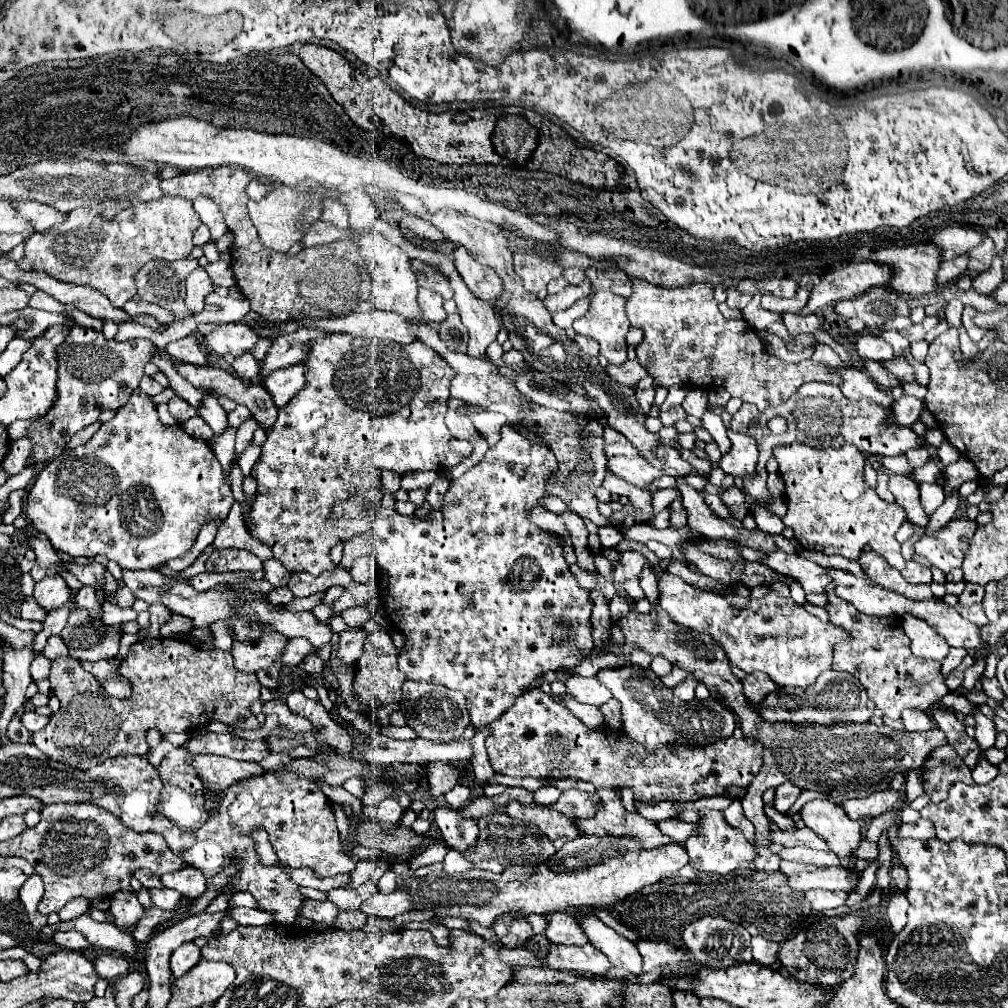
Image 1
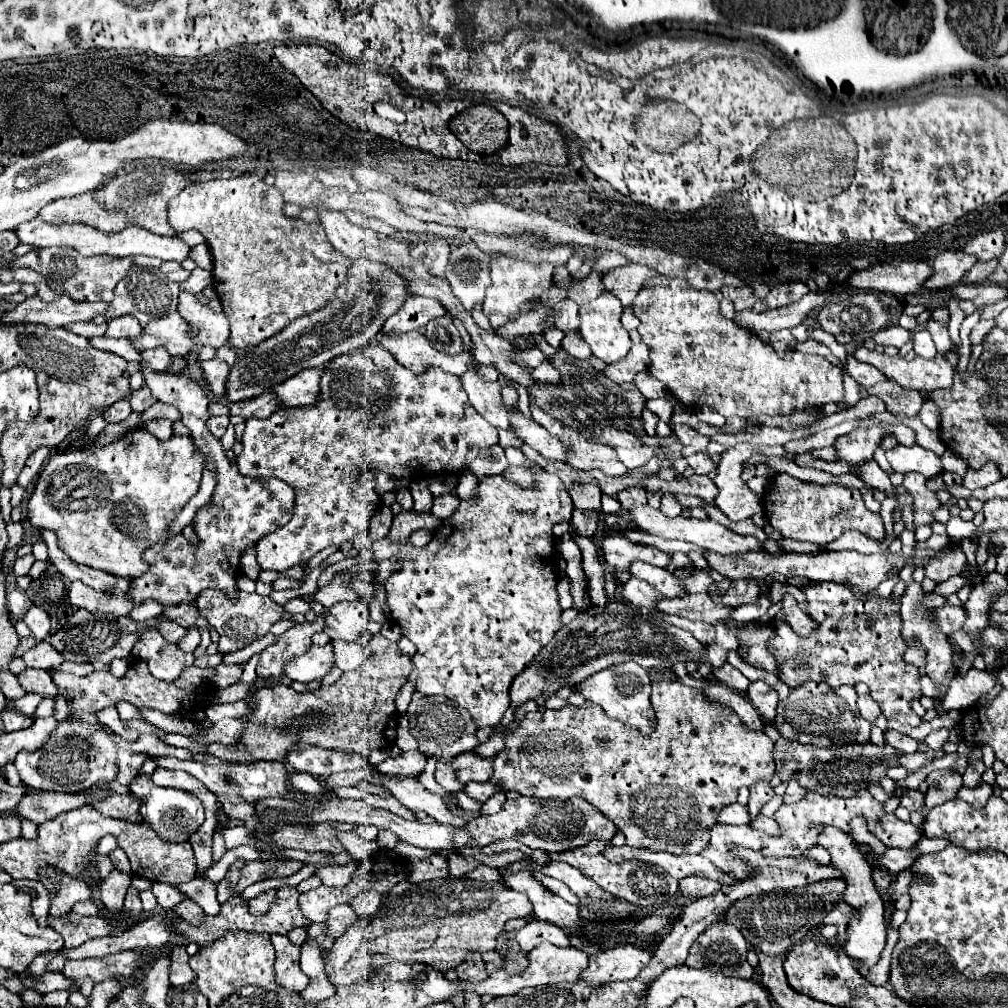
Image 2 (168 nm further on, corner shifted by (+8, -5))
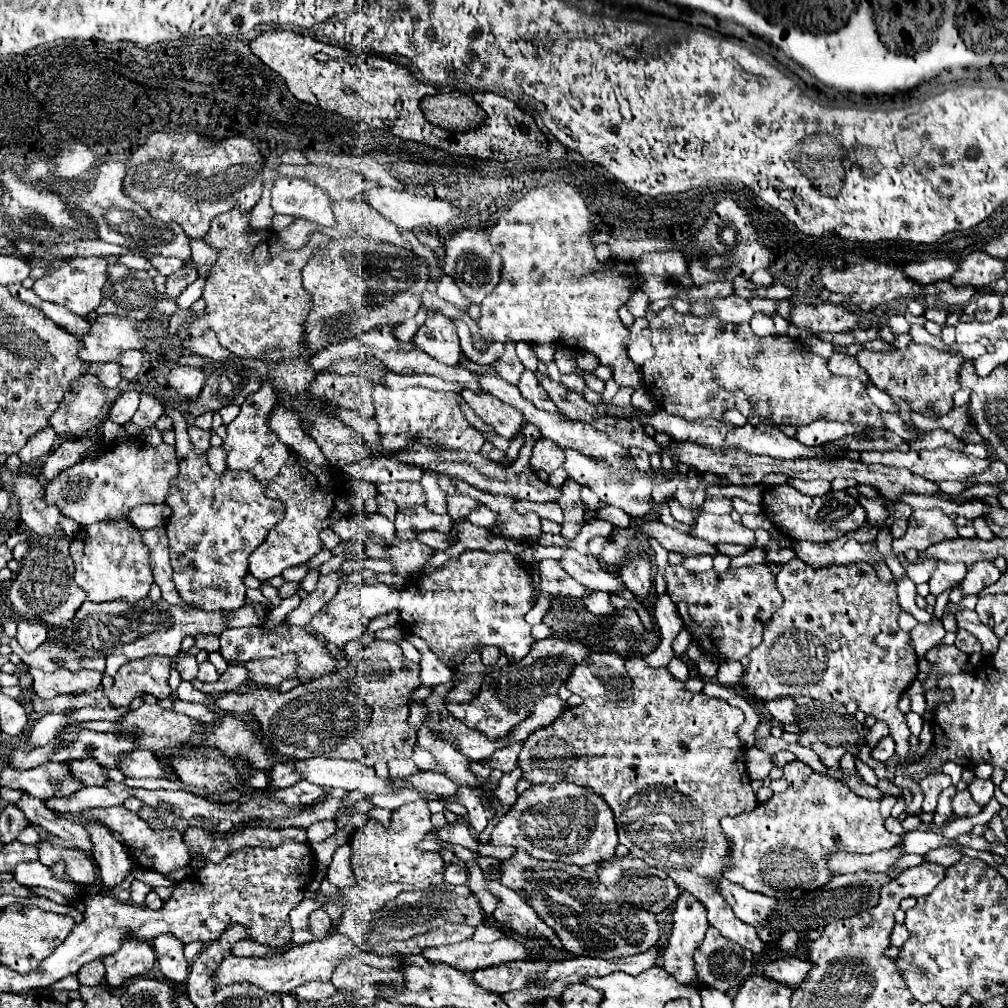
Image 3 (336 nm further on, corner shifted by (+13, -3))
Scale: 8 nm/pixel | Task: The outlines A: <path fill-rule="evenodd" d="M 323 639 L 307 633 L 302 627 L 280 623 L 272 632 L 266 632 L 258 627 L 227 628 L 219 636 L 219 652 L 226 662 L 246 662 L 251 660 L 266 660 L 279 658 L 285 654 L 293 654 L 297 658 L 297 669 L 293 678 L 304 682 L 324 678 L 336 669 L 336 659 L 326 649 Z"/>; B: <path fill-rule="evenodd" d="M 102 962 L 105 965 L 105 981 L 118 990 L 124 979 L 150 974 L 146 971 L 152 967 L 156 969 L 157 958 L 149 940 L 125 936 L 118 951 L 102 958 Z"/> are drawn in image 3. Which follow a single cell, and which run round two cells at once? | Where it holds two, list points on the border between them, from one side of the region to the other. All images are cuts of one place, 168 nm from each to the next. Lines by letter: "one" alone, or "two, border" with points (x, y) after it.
A: one
B: one

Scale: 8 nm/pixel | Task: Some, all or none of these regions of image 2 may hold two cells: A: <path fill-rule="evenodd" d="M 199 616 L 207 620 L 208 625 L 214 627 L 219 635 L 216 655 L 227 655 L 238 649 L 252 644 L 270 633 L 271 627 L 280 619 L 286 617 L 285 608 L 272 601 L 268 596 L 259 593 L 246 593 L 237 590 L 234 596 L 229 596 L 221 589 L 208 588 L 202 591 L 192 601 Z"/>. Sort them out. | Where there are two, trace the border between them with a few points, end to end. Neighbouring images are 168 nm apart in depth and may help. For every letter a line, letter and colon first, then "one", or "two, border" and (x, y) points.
A: one

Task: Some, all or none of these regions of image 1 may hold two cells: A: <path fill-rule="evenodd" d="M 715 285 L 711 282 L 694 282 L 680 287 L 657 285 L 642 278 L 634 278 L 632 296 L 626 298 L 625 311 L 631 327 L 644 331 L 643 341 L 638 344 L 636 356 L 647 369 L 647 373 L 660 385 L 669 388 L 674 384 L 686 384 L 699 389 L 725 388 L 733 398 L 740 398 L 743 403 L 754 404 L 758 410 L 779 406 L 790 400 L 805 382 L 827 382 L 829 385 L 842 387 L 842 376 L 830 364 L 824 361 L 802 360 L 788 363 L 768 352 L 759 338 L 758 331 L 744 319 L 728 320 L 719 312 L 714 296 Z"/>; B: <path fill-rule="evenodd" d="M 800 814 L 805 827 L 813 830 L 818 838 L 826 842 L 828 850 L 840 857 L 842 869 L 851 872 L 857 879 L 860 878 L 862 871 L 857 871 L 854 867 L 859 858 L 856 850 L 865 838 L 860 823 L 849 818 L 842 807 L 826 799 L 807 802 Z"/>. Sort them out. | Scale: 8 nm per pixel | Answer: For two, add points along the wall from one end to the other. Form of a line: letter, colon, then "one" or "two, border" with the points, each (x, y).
A: one
B: one

